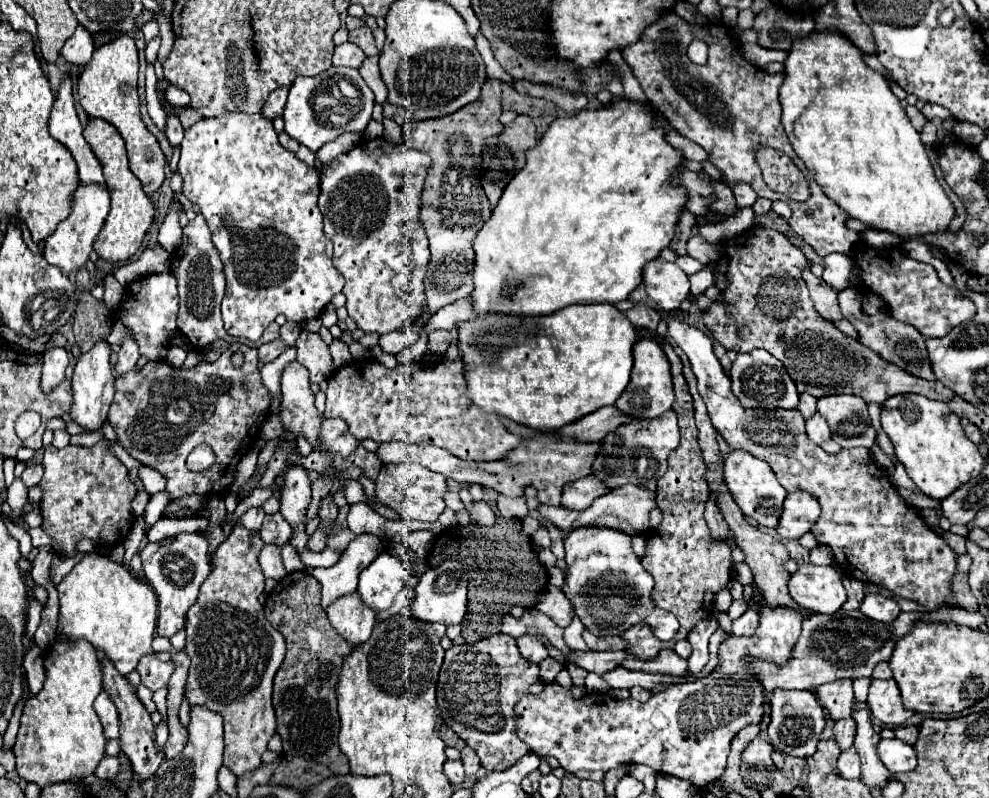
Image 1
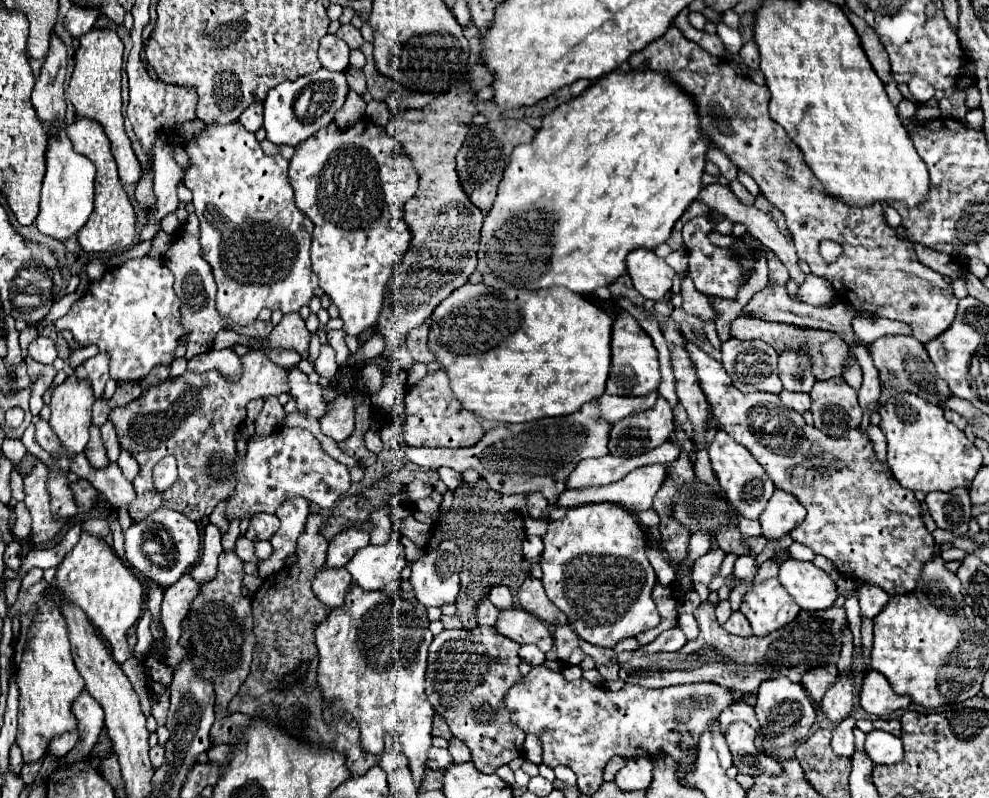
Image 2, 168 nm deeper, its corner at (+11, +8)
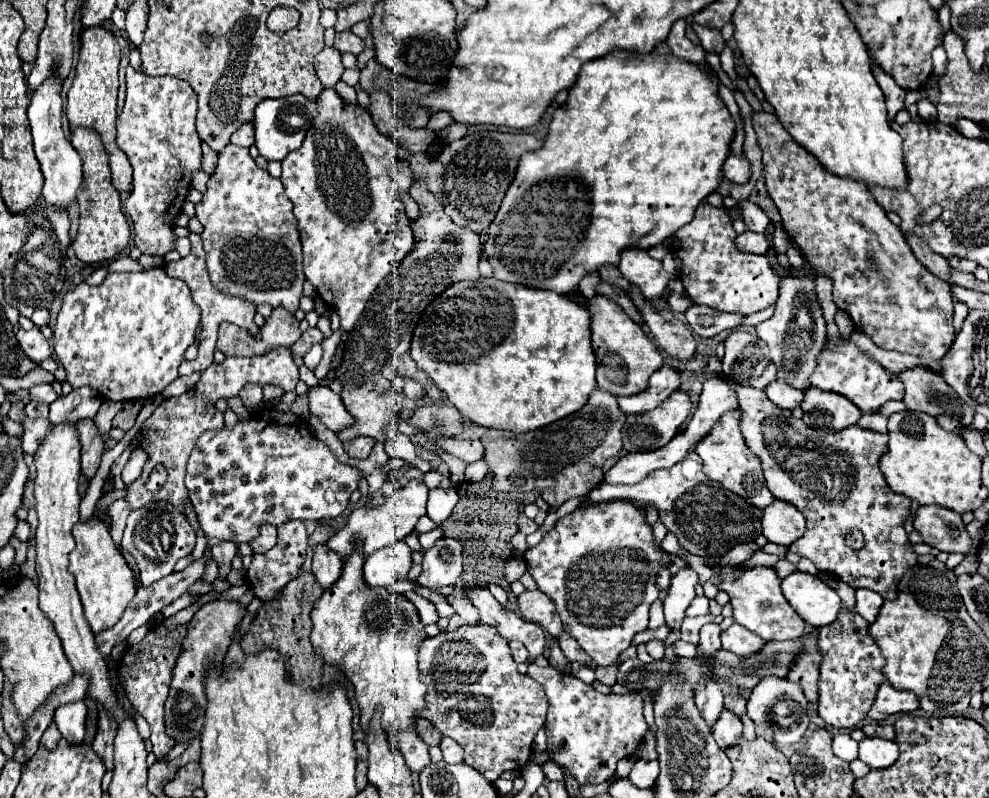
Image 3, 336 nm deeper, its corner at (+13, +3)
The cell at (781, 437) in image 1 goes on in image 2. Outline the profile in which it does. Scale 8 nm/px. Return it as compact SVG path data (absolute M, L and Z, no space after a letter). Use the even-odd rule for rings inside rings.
M685 342L685 350L697 370L699 386L709 402L711 416L717 420L717 428L727 432L735 442L743 444L755 460L765 468L773 484L785 492L797 496L807 508L807 518L791 530L791 538L809 546L815 554L829 558L835 568L855 580L881 586L887 594L907 594L917 586L923 566L933 558L933 536L923 524L921 506L911 490L903 488L875 458L871 440L859 430L849 430L841 438L831 438L821 430L807 426L801 414L789 410L775 394L741 394L733 388L729 374L721 362L707 356L697 344Z

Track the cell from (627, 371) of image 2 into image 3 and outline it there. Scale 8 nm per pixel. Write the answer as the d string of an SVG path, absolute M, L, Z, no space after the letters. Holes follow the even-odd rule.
M595 295L587 305L591 313L591 343L597 359L597 387L617 397L647 389L649 377L663 365L663 355L645 331L611 299Z

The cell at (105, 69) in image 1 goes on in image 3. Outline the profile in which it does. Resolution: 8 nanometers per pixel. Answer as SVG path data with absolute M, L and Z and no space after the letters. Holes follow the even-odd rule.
M89 27L81 35L81 51L75 69L73 85L67 93L67 119L71 127L91 127L101 135L101 141L109 153L109 167L113 175L113 187L123 193L131 189L133 171L125 153L115 143L115 121L117 121L117 69L121 61L121 49L115 37L103 27Z

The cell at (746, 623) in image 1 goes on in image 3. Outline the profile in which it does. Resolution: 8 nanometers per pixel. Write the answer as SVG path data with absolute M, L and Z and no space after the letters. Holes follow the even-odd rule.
M733 623L729 629L721 631L721 641L723 641L723 649L731 651L739 657L751 657L755 653L759 653L765 647L765 639L761 639L759 635L747 631L745 627Z

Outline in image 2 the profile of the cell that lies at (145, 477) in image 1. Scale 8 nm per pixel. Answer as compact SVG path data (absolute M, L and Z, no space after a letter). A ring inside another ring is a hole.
M121 450L121 456L119 456L119 468L123 470L123 476L133 482L133 478L137 476L137 460L131 456L131 454L125 454L125 450Z

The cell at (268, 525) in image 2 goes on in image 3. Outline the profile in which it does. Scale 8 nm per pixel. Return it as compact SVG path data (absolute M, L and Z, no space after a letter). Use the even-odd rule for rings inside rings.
M263 525L261 535L251 541L253 553L267 553L277 543L277 529L273 525Z

